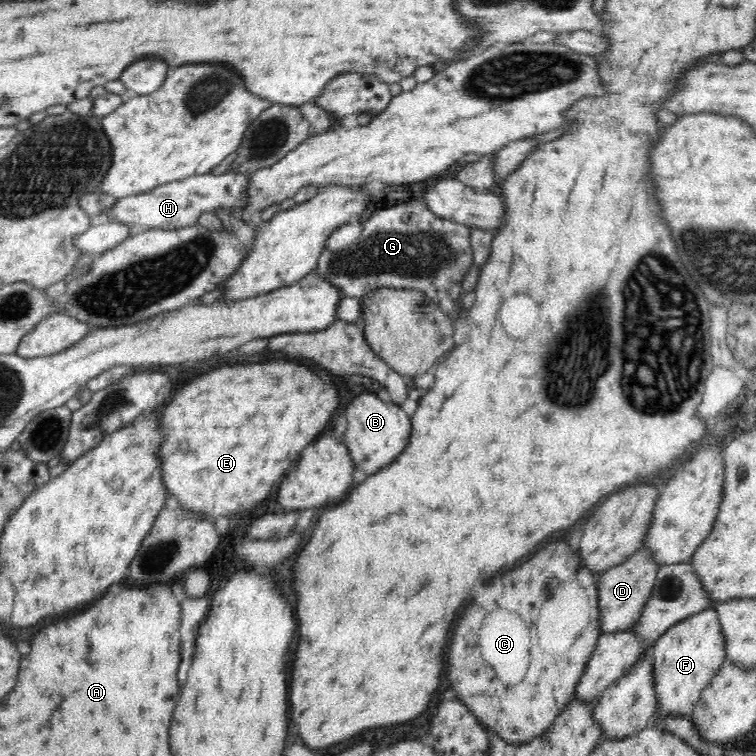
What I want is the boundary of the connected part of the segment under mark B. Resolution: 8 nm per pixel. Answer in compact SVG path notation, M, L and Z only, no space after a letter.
M372 394L356 396L346 408L343 443L356 472L371 475L388 466L404 450L410 438L410 416L400 406L383 402Z

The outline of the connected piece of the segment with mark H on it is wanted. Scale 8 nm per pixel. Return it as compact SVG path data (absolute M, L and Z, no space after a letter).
M226 170L220 175L198 174L184 180L156 187L147 193L119 198L109 210L109 218L140 230L142 226L152 229L180 229L196 227L198 215L203 212L215 212L218 208L238 214L247 202L247 180L250 174Z

